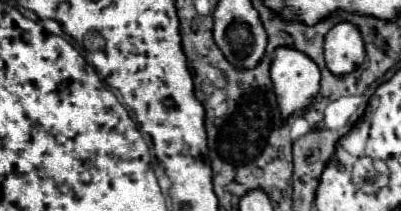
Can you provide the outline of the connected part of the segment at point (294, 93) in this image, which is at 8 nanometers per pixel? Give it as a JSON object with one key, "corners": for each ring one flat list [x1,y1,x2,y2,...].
{"corners":[[279,46,271,62,271,80,283,118,305,110,319,92,319,68,303,52]]}

